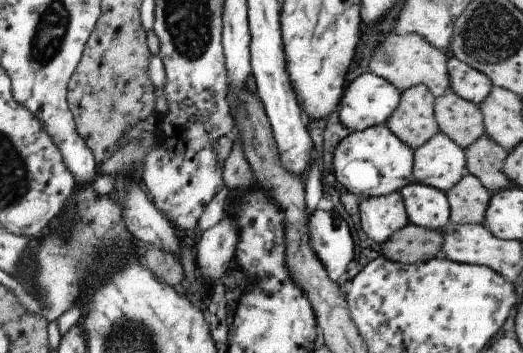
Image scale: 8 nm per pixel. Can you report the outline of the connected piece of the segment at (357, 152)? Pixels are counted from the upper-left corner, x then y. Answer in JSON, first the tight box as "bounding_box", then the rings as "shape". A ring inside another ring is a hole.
{"bounding_box":[334,124,416,197],"shape":[[[385,124],[351,132],[334,150],[334,175],[343,189],[363,197],[388,196],[401,192],[415,181],[416,150],[409,147]]]}

